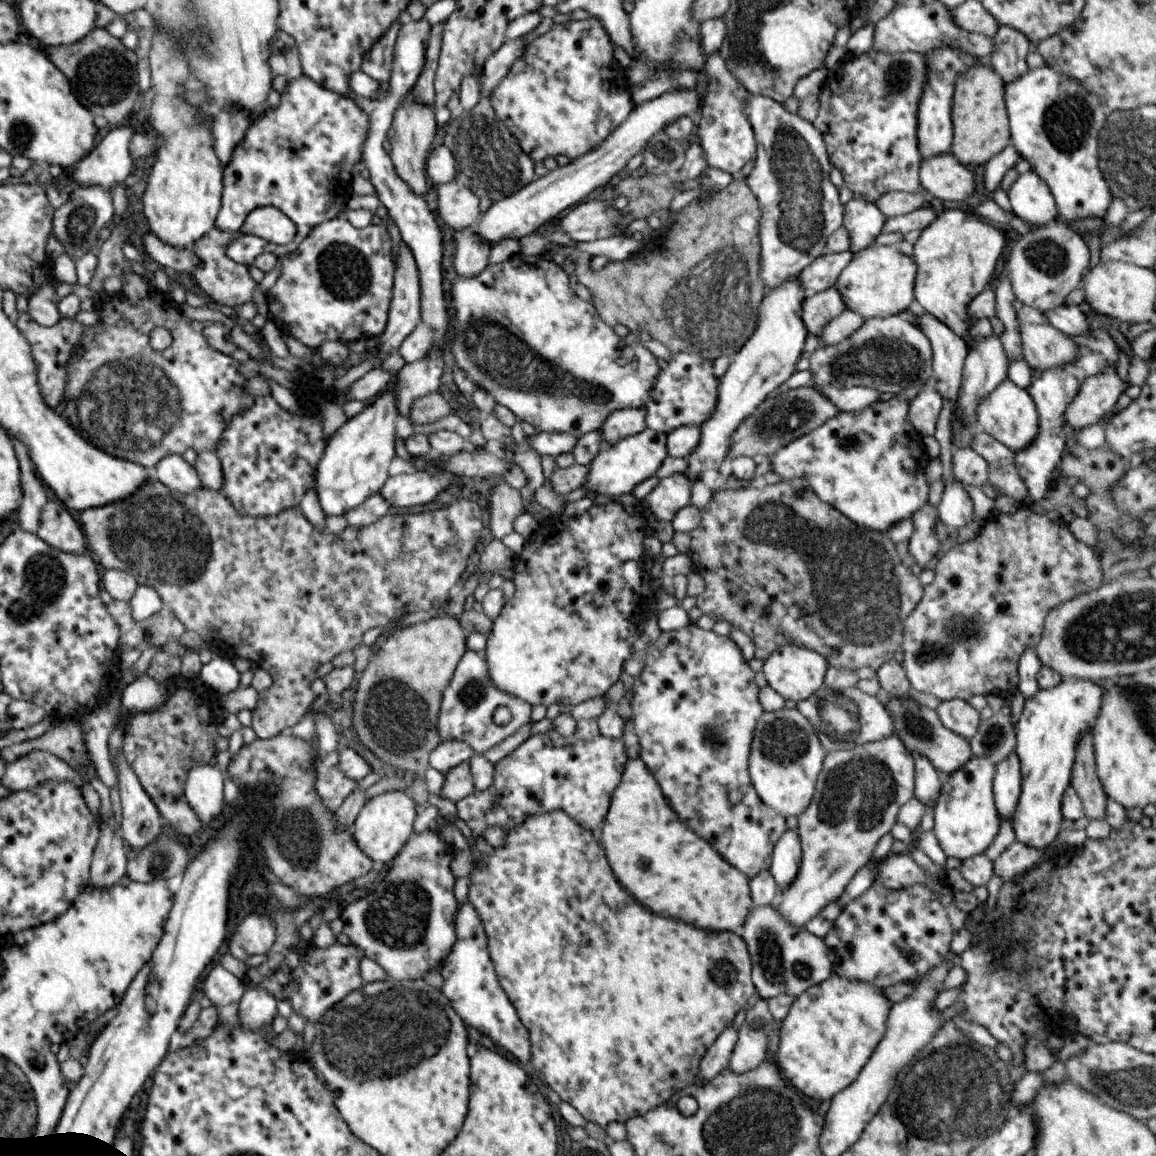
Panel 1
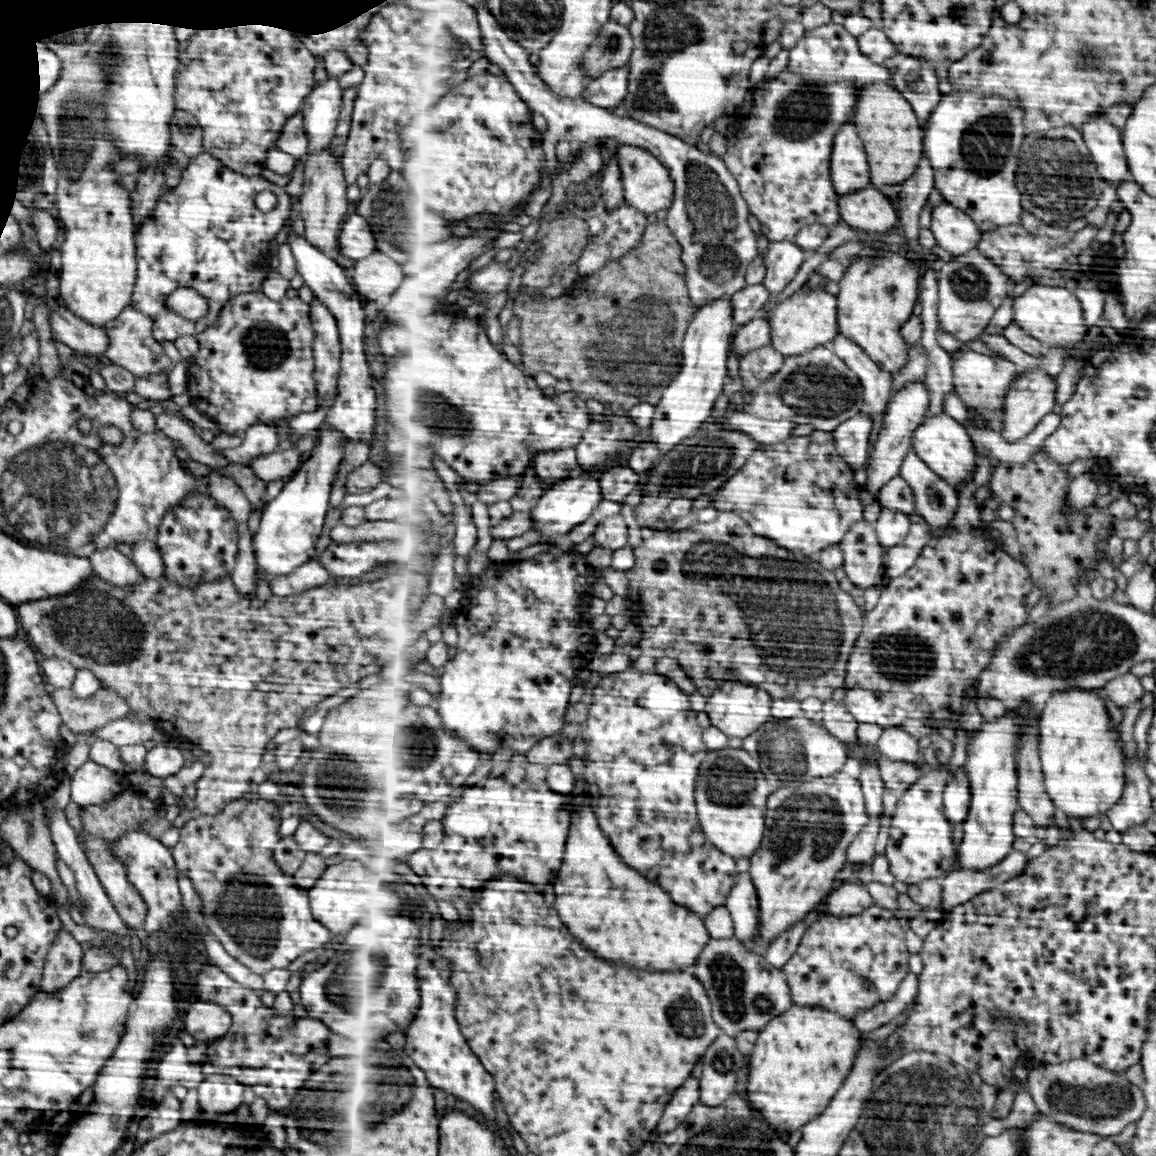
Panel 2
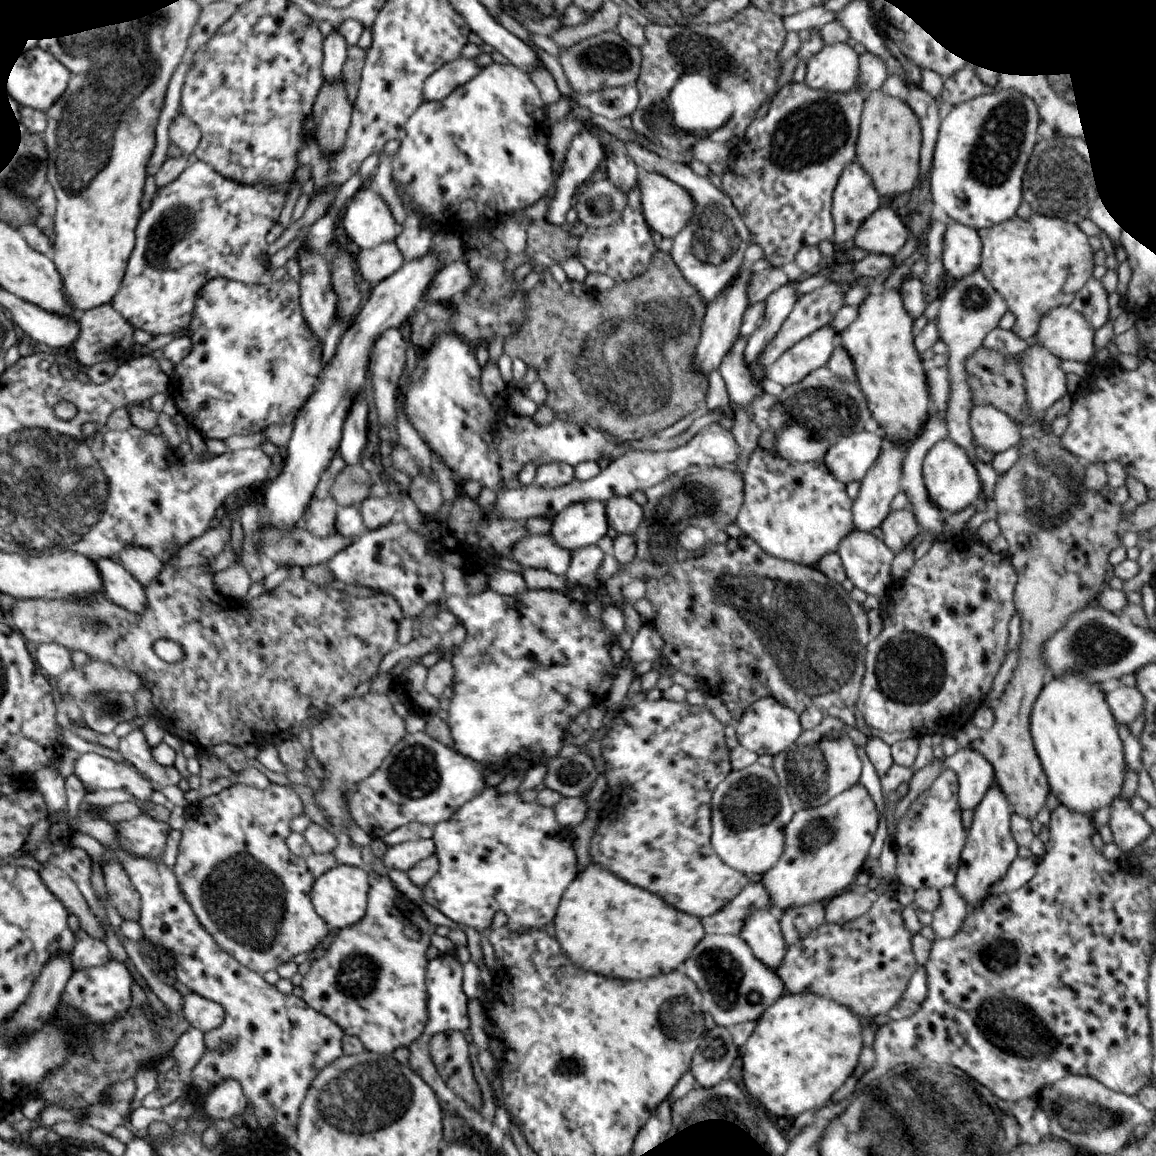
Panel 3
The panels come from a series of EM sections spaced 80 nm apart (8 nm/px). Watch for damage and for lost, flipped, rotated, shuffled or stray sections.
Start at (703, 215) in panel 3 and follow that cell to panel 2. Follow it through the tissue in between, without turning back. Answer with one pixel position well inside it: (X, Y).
(710, 219)

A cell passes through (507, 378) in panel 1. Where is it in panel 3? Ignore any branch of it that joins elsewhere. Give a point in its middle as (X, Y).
(479, 439)

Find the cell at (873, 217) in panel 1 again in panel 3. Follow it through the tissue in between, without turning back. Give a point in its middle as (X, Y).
(779, 305)

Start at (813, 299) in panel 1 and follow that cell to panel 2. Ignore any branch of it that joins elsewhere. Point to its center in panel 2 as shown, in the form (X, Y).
(755, 335)

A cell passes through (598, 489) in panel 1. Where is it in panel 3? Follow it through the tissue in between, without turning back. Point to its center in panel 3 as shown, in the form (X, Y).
(582, 526)

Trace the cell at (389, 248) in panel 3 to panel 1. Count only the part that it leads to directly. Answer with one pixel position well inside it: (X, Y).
(459, 208)

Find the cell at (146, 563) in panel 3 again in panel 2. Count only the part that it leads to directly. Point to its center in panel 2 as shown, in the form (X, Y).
(146, 555)

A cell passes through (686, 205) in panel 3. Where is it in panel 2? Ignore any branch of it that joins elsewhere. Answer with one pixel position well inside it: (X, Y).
(647, 186)

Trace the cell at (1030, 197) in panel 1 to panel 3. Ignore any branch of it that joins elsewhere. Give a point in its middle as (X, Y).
(962, 247)

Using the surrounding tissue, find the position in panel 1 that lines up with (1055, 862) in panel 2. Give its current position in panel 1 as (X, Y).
(1104, 843)

